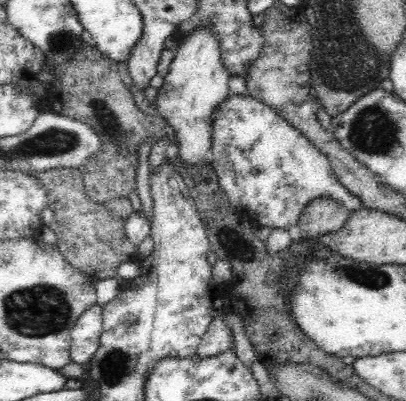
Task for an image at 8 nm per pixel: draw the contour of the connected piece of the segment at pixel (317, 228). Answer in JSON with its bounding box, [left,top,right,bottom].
[297,198,350,240]

